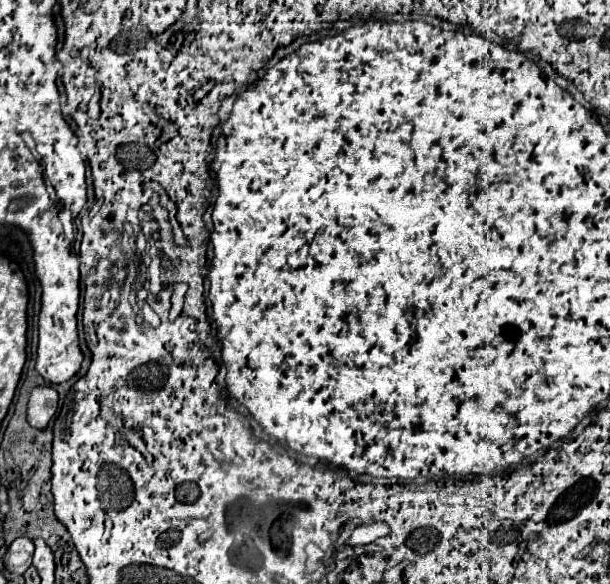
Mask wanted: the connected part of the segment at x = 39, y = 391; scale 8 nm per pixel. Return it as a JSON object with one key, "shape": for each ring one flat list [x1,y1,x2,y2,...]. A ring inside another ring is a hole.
{"shape":[[39,385,31,391,29,397,29,409,27,409,27,421,37,427,45,429,53,413,57,411,57,391,51,385]]}

